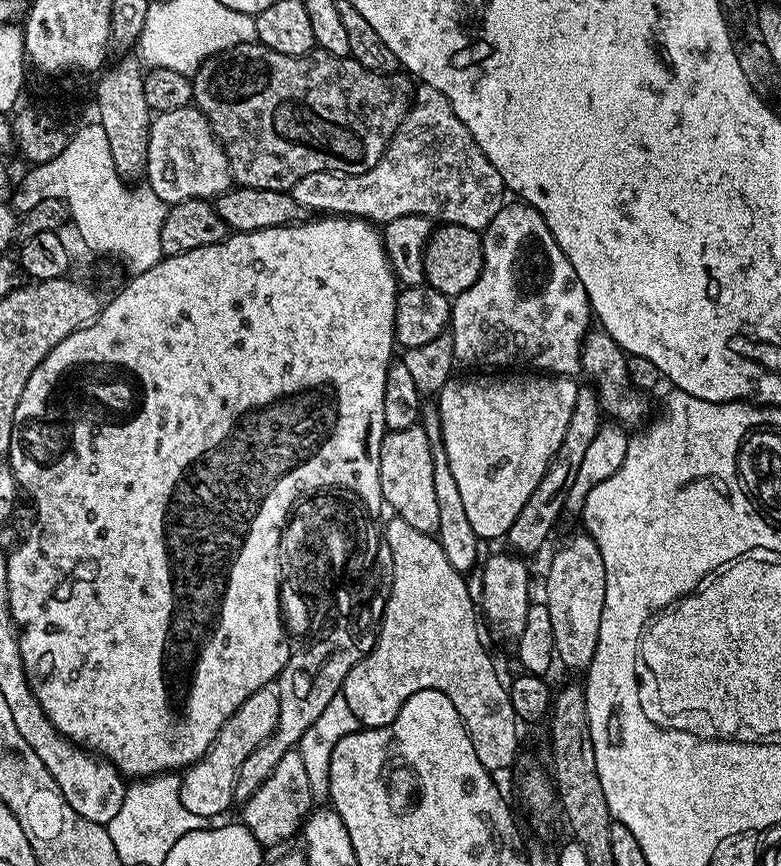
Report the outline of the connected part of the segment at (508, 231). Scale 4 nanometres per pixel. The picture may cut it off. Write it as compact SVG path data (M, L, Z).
M505 203L483 229L482 274L470 290L451 301L450 335L457 365L469 364L476 368L472 370L539 370L544 374L575 377L581 371L580 351L590 331L588 323L594 320L592 304L582 282L578 282L578 274L574 274L574 266L570 266L570 258L558 246L542 214L528 204L515 203Z

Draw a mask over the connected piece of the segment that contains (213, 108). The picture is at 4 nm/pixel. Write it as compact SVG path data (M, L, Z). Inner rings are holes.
M259 42L239 44L233 48L227 48L225 52L220 52L217 56L203 60L191 77L191 82L192 104L199 108L200 113L208 119L213 134L220 139L220 144L224 147L224 153L232 171L233 181L241 188L261 188L262 190L278 190L279 192L291 192L292 187L301 178L306 178L306 174L318 174L319 172L366 174L366 170L374 170L374 166L378 166L386 146L392 141L392 135L406 118L408 108L412 105L412 93L414 91L413 77L400 70L390 74L378 74L374 70L366 70L366 66L362 66L349 55L335 56L319 50L313 50L301 56L278 54L278 50L270 50Z

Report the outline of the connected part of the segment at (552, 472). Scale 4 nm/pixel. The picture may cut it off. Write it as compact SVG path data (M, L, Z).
M591 386L581 387L576 393L574 402L574 414L570 414L570 423L566 426L566 434L562 434L562 446L550 458L546 466L546 474L534 486L534 494L526 498L526 506L518 510L518 518L510 526L506 537L507 547L513 553L521 557L529 558L548 540L548 535L556 528L560 516L564 512L564 503L566 494L570 494L570 486L574 486L574 478L578 478L578 470L584 459L590 441L594 439L594 434L598 434L602 423L602 409L600 407L600 398L596 394L596 389Z

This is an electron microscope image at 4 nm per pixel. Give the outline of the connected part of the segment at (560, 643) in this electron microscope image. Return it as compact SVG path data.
M572 536L553 554L544 580L544 596L550 610L550 623L554 625L559 663L568 668L587 669L598 646L598 626L606 602L606 566L602 566L602 554L591 536Z

